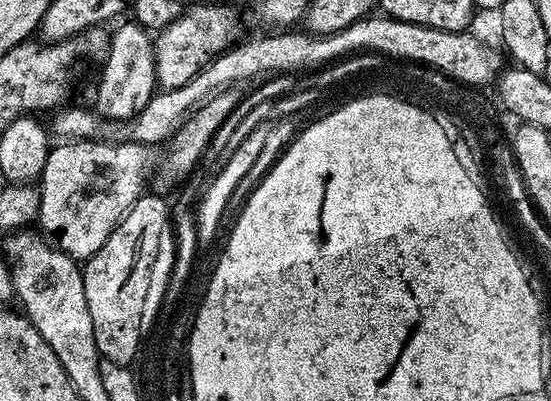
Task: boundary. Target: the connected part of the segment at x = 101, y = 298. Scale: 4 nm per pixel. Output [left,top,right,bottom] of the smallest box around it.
[83,191,176,366]

